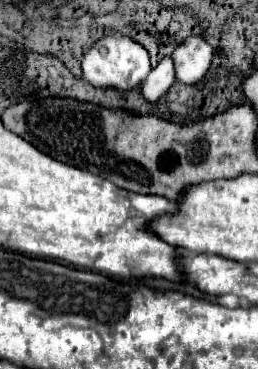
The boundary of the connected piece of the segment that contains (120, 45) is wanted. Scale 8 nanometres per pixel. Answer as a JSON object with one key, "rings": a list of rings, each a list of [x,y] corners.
{"rings":[[[116,36],[102,38],[92,48],[86,50],[84,60],[82,60],[84,80],[98,90],[114,88],[118,92],[130,92],[146,80],[150,70],[152,70],[152,64],[150,64],[150,56],[148,56],[146,48],[142,48],[138,42],[134,42],[126,36],[124,38],[116,38]]]}

